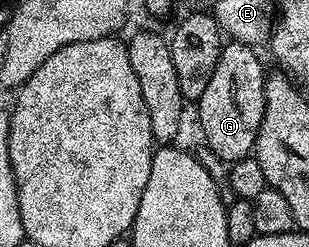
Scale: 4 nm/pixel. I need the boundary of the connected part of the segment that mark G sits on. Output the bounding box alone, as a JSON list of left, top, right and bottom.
[198,42,266,165]

